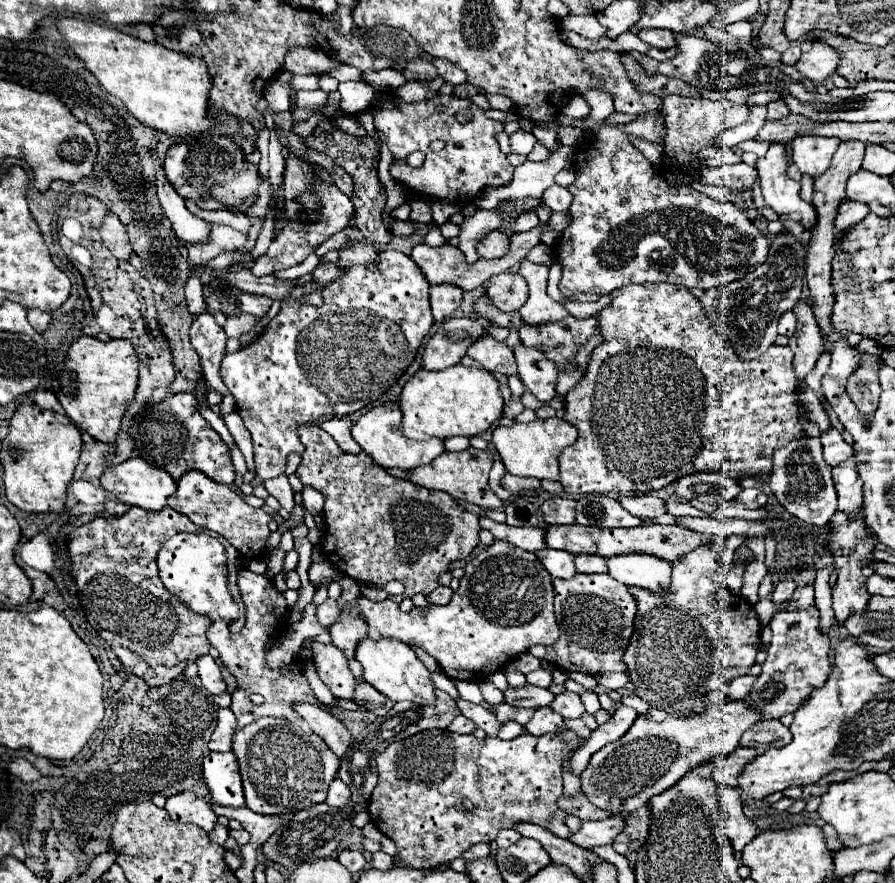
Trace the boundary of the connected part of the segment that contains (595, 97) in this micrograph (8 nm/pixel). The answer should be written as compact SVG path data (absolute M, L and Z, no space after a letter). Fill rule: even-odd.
M592 90L592 92L584 94L584 98L586 98L586 102L588 102L590 108L592 108L592 112L590 112L588 120L586 120L584 130L588 130L588 134L592 134L592 132L596 132L596 130L604 124L604 120L614 112L614 106L612 106L610 96L606 96L604 92L598 92L598 90Z

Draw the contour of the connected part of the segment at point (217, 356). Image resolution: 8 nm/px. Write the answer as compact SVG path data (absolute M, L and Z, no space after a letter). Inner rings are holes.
M204 312L196 316L196 320L190 326L190 344L200 356L202 364L202 374L206 378L206 384L222 394L228 394L226 384L220 378L220 362L224 358L224 346L226 346L228 336L224 330L216 324L214 316Z

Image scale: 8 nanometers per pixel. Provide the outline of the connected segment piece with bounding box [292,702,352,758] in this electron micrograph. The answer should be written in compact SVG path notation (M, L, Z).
M302 702L302 704L294 704L292 708L310 724L312 732L316 732L332 748L332 752L338 758L342 758L346 754L352 738L340 720L336 720L330 712L326 712L324 708L316 706L316 704Z

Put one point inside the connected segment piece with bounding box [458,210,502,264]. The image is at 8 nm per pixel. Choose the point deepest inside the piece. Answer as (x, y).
(472, 230)

